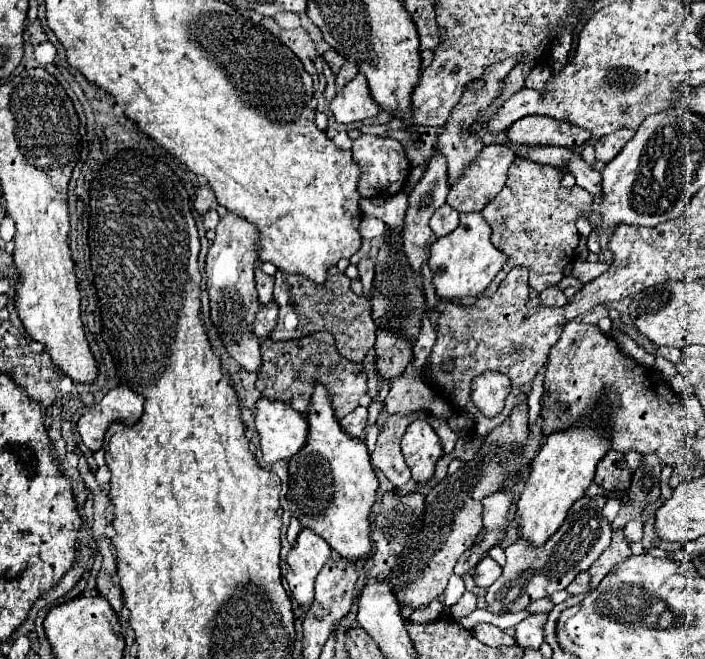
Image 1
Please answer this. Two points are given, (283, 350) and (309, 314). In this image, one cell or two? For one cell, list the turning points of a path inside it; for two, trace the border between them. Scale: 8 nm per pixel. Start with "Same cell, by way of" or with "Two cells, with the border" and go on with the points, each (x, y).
Two cells, with the border (269, 338), (274, 341), (287, 341), (307, 337), (318, 331), (329, 331), (334, 336), (336, 347), (342, 357), (353, 362), (362, 362)

